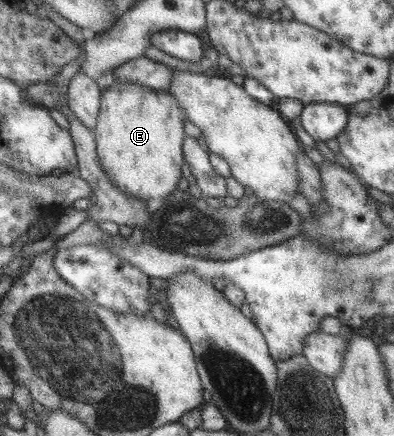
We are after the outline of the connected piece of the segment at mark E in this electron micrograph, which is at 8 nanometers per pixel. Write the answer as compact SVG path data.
M114 81L101 93L96 126L92 130L95 151L100 168L106 178L118 189L134 198L144 200L163 200L177 187L182 168L183 156L181 142L186 134L182 131L184 111L178 108L175 98L165 90L146 88L130 82Z

